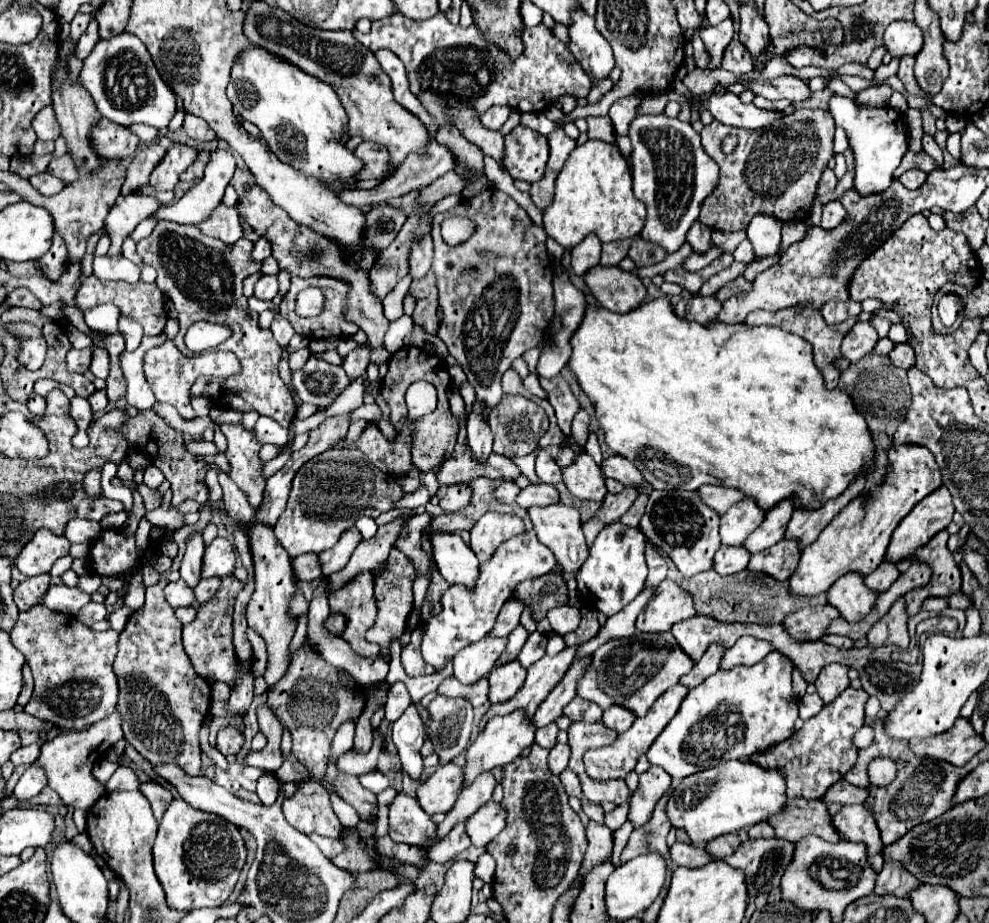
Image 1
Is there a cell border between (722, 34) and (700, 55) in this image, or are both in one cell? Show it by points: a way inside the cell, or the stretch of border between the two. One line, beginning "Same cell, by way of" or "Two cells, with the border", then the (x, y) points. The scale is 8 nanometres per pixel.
Two cells, with the border (703, 27), (703, 29), (701, 30), (702, 41), (706, 44), (706, 47), (709, 48), (711, 56), (713, 56), (713, 60), (709, 64), (709, 68)

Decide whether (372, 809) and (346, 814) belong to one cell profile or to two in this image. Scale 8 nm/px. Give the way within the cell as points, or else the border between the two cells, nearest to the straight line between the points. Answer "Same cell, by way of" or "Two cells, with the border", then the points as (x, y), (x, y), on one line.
Two cells, with the border (333, 790), (335, 792), (338, 792), (338, 795), (340, 795), (342, 799), (345, 799), (358, 812), (360, 820)

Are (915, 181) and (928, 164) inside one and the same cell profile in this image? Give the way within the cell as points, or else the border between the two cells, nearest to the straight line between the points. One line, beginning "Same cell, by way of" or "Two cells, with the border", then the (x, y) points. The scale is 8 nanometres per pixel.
Two cells, with the border (899, 179), (906, 171), (915, 168), (921, 169), (922, 171), (925, 171), (928, 174)

